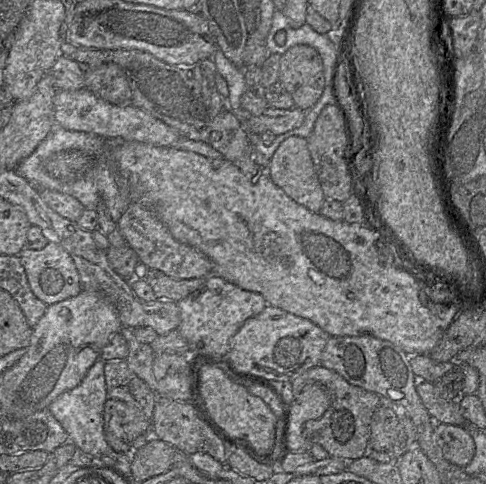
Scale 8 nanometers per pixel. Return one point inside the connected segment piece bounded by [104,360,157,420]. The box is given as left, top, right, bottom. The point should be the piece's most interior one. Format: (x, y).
(122, 383)

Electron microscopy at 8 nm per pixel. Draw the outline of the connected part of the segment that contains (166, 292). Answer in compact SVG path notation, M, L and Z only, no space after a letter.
M149 269L145 272L144 280L152 287L158 300L177 303L201 288L206 278L174 279L159 270Z

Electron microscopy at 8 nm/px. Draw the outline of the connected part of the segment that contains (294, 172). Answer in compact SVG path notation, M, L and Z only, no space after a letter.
M292 136L284 140L270 159L270 179L293 201L313 213L319 213L325 200L317 172L315 170L307 139Z

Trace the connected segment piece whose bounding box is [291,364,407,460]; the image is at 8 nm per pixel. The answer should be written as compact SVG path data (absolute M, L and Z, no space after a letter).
M320 364L306 370L291 381L294 399L297 399L307 384L321 383L330 392L330 406L325 413L317 419L322 423L322 428L312 435L312 443L321 445L329 457L339 457L344 460L355 460L365 455L370 437L370 424L373 413L381 404L388 404L396 413L398 420L407 416L405 407L386 401L374 392L348 383L337 372L321 366Z

